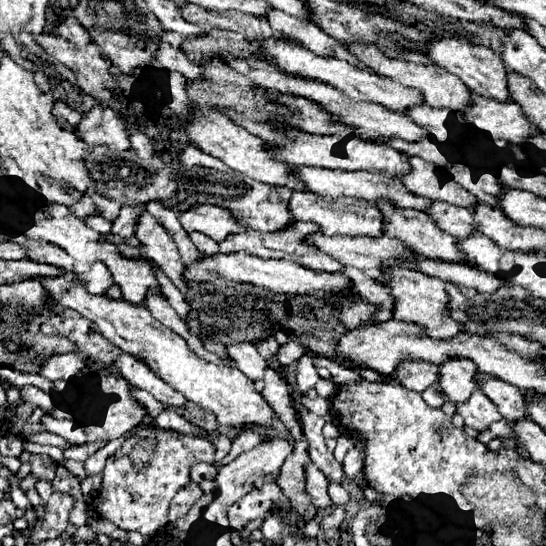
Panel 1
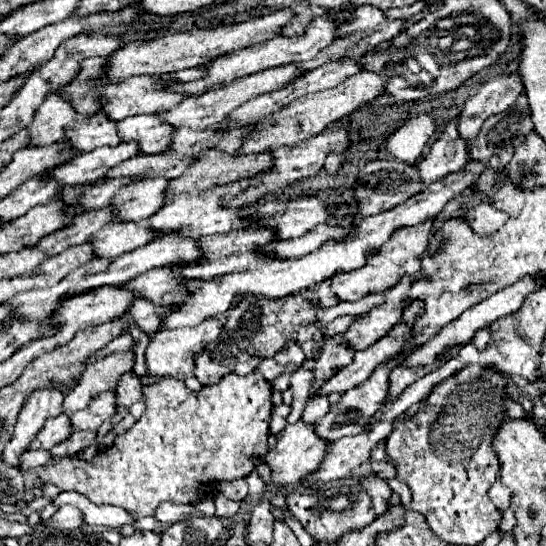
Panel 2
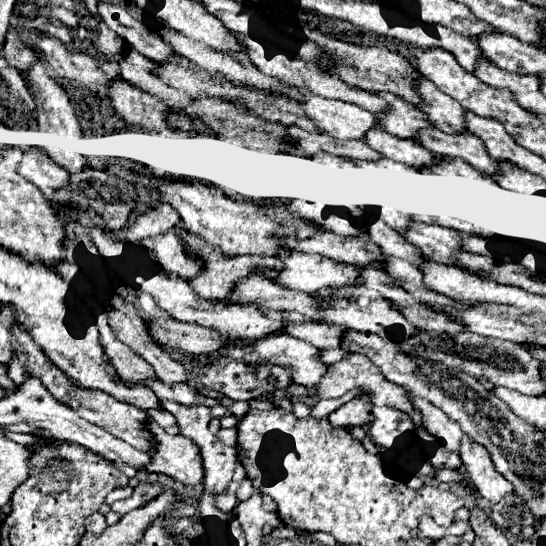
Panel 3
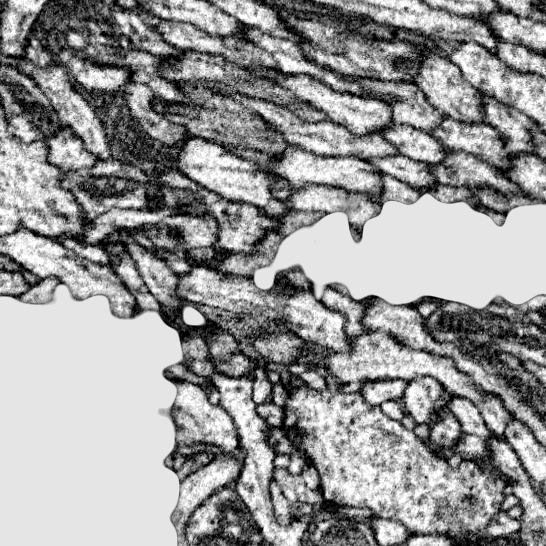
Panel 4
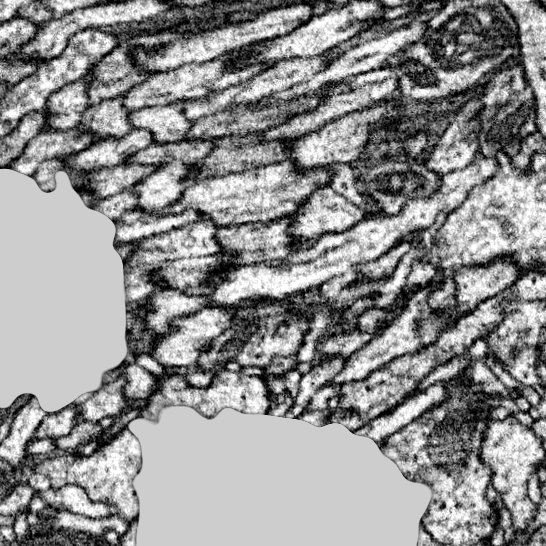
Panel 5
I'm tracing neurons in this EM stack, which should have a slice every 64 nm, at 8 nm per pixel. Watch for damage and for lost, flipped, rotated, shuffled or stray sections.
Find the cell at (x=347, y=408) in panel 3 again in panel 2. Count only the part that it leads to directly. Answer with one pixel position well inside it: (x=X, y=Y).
(x=130, y=389)

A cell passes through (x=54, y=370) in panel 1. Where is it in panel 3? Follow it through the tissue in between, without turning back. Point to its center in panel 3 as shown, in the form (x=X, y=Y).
(x=32, y=405)

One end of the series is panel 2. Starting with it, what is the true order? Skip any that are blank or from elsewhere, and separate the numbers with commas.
2, 5, 3, 4, 1

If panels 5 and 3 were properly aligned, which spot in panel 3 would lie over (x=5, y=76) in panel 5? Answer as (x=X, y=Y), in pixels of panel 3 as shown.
(x=519, y=95)

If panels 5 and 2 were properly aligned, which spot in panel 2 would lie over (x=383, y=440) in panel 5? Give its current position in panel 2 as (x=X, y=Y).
(x=385, y=440)

